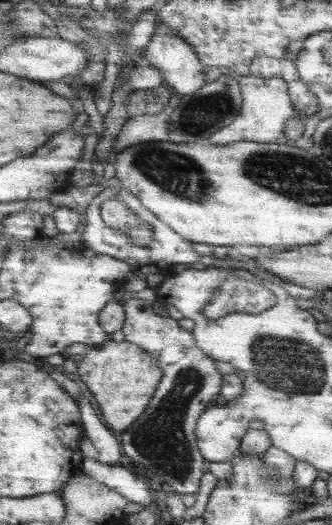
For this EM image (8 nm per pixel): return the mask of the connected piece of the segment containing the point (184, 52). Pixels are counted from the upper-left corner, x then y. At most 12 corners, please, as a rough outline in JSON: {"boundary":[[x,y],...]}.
{"boundary":[[160,26],[148,52],[166,86],[188,96],[208,84],[200,52]]}

